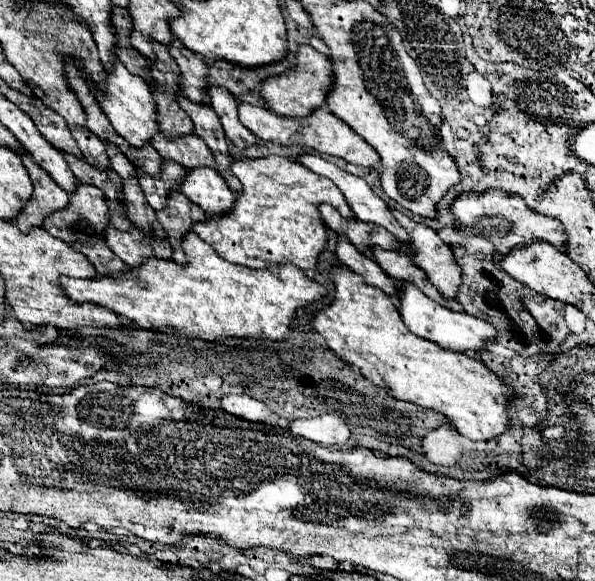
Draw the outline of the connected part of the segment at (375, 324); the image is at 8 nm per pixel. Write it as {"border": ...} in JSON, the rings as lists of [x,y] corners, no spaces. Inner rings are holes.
{"border":[[[335,265],[329,271],[329,281],[335,283],[335,297],[311,321],[329,349],[359,367],[369,381],[387,389],[395,399],[443,413],[471,441],[489,441],[507,431],[505,401],[513,391],[491,369],[475,357],[443,349],[433,341],[409,333],[393,299],[381,289],[363,283],[355,271]]]}

